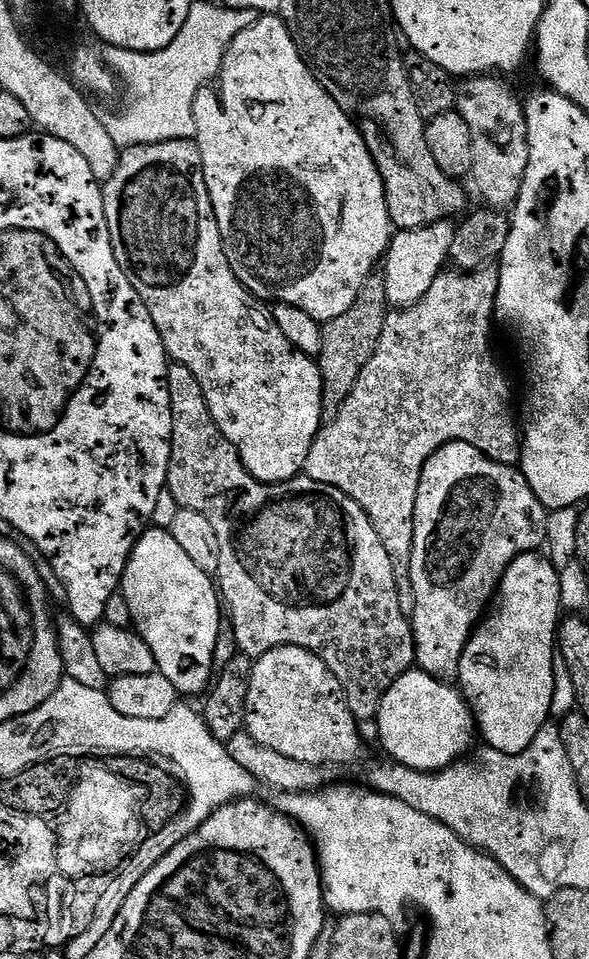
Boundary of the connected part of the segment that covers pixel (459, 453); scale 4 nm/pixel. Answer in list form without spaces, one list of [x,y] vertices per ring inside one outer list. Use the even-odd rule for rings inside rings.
[[[457,440],[450,442],[446,446],[442,446],[428,459],[422,470],[418,498],[414,506],[414,554],[410,554],[410,582],[414,586],[414,598],[416,599],[414,610],[410,613],[414,646],[416,647],[415,667],[445,682],[455,681],[459,677],[462,654],[466,650],[469,638],[472,637],[485,615],[486,609],[491,605],[492,597],[496,595],[496,587],[500,585],[500,579],[504,577],[504,571],[510,566],[510,562],[514,562],[516,556],[535,552],[545,547],[549,513],[549,509],[544,508],[542,502],[538,502],[534,490],[530,490],[530,486],[519,467],[494,462],[488,459],[486,454],[482,454],[482,450],[478,450],[466,442],[458,442]]]

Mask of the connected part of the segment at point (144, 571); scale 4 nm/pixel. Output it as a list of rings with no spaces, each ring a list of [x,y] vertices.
[[[149,527],[128,559],[122,594],[130,606],[131,627],[150,646],[156,671],[174,682],[177,693],[196,696],[213,683],[212,659],[220,640],[222,601],[217,585],[174,542],[171,531]]]

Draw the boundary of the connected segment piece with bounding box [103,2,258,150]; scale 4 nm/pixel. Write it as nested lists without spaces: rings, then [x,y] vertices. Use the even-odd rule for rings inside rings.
[[[196,2],[178,38],[160,51],[130,51],[109,45],[103,58],[120,81],[122,96],[124,92],[122,110],[106,116],[104,120],[116,148],[123,150],[140,144],[193,139],[197,132],[194,98],[219,77],[230,42],[257,19],[258,14],[254,10],[219,8],[216,4]]]

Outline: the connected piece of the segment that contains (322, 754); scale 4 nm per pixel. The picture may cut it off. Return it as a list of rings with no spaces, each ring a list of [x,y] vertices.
[[[287,644],[255,657],[246,696],[244,728],[266,750],[275,750],[303,764],[356,764],[366,749],[357,723],[338,678],[310,650]]]

